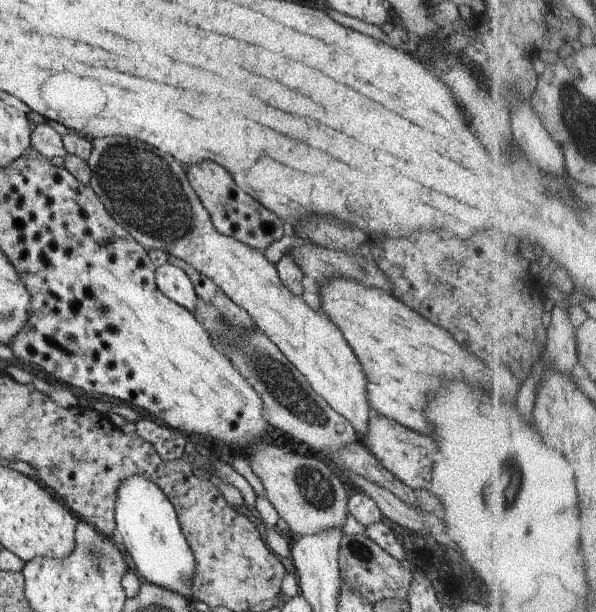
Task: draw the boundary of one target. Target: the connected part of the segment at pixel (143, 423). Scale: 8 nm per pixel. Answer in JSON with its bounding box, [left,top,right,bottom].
[136,419,188,461]

